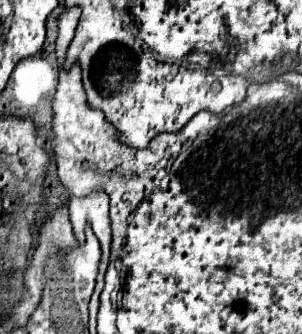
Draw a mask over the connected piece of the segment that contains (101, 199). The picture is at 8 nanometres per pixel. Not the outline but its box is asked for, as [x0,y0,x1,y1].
[70,191,110,265]

